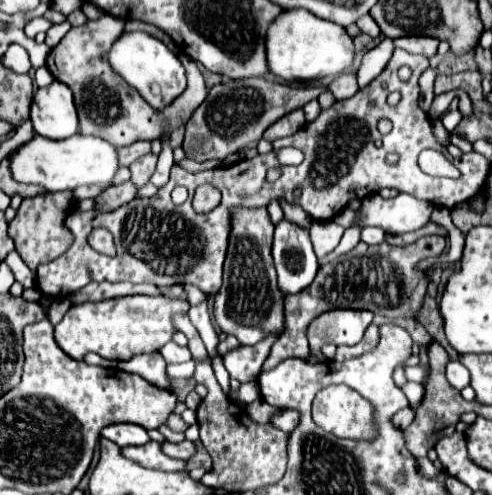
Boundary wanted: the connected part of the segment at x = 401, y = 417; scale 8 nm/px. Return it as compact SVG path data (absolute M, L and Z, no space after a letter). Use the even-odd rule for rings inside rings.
M408 406L408 408L400 410L400 412L398 412L398 414L392 418L392 422L396 422L396 424L398 424L398 426L404 430L404 428L408 428L408 426L412 424L414 416L416 416L416 412L414 412L414 410Z

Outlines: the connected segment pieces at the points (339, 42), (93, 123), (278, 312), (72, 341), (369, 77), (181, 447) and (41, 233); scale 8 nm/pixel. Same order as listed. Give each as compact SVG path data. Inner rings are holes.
M302 8L286 10L280 14L280 18L276 18L276 22L272 22L268 28L266 50L270 72L288 82L340 76L348 72L354 62L354 40L348 36L348 32L342 26L322 20Z
M104 14L98 20L90 20L84 26L72 28L60 40L60 44L50 52L48 58L54 78L70 86L70 90L74 92L74 102L80 118L80 134L100 136L116 148L128 146L138 140L160 140L166 130L176 130L180 126L186 126L194 110L208 96L204 76L198 70L196 62L190 60L186 54L182 54L180 58L188 74L188 88L162 110L152 108L140 96L140 92L128 86L128 82L120 74L116 74L108 64L106 54L110 52L110 46L116 42L116 38L120 38L122 32L124 32L124 20Z
M266 208L232 210L232 214L232 238L224 262L224 284L214 302L214 318L222 332L254 346L270 334L284 332L284 294L278 288L276 274L260 274L260 270L274 270L270 254L274 224Z
M120 296L102 302L76 304L64 314L60 324L54 328L54 338L62 350L74 358L82 360L84 354L96 352L106 360L130 360L136 354L158 352L166 342L172 340L176 328L172 324L174 314L190 306L188 300L178 300L170 296Z
M384 38L376 48L368 50L364 54L364 60L362 60L362 66L356 74L358 78L358 86L360 90L368 86L368 82L372 82L374 78L378 78L384 68L388 66L388 60L392 58L392 52L394 52L394 46L392 46L392 40L390 38Z
M184 440L182 444L172 444L172 442L166 442L162 444L162 450L164 454L168 454L170 458L182 458L182 460L188 460L196 454L196 444L190 442L190 440Z
M52 192L36 198L22 200L16 218L10 222L10 236L16 242L16 250L30 270L58 258L72 244L72 234L64 226L64 218L74 210L72 192Z

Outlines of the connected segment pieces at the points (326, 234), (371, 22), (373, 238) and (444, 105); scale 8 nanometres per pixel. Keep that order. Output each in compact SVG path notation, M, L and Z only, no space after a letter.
M334 220L312 222L310 236L312 236L312 242L314 242L316 256L324 258L326 254L330 254L338 246L342 234L344 234L344 228L340 224L336 224Z
M366 14L364 18L360 18L360 22L358 22L358 28L360 28L364 34L370 34L372 38L380 36L380 28L378 28L376 20L374 20L374 18L370 18L370 14Z
M366 227L361 231L361 240L369 245L381 244L385 241L385 232L378 227Z
M453 90L447 93L436 96L433 100L430 112L428 113L430 119L435 120L440 118L449 108L451 102L457 97L462 90Z

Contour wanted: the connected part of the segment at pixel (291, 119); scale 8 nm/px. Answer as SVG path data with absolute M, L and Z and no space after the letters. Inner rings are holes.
M292 110L292 114L282 116L280 120L276 120L272 126L268 126L268 130L264 132L264 138L274 142L276 138L284 138L284 136L292 136L294 132L298 132L304 126L304 110Z

